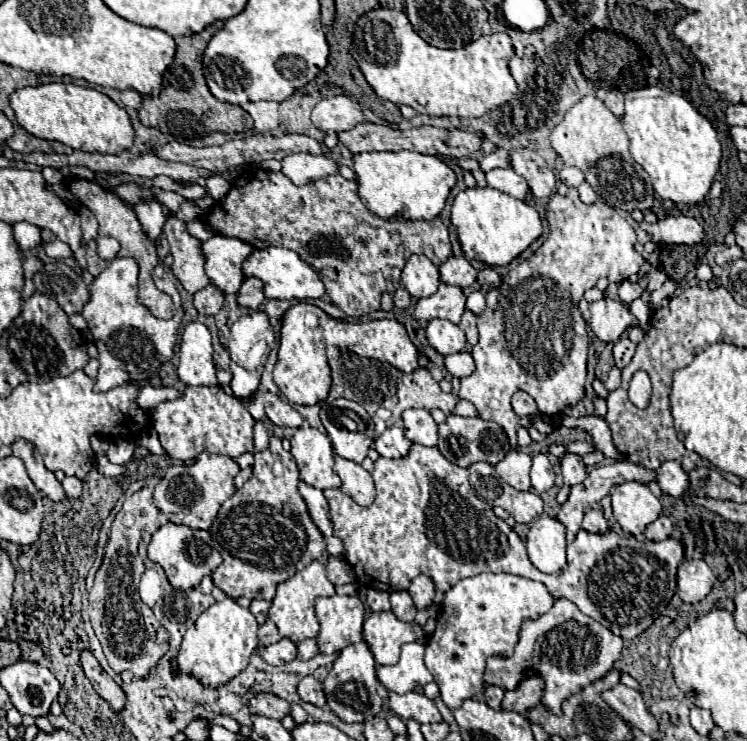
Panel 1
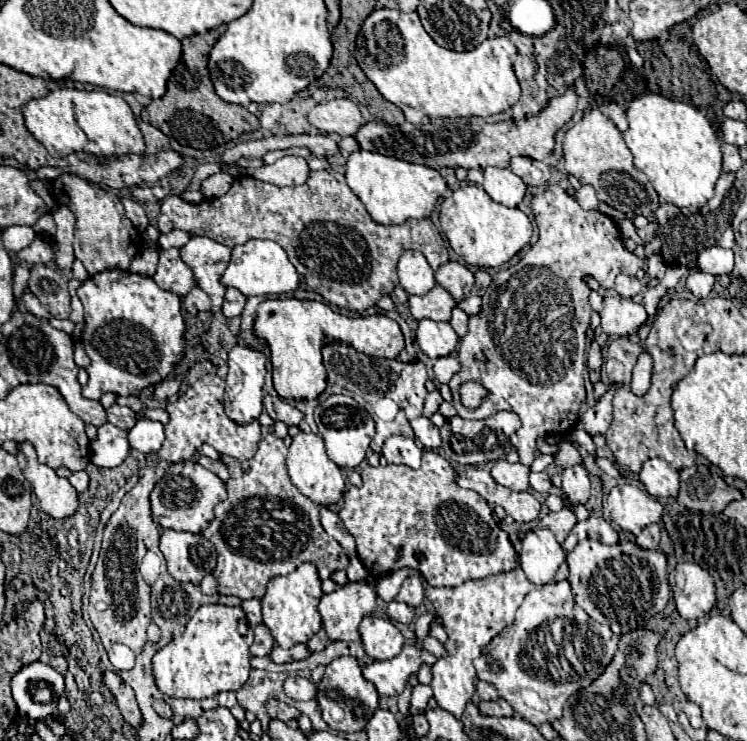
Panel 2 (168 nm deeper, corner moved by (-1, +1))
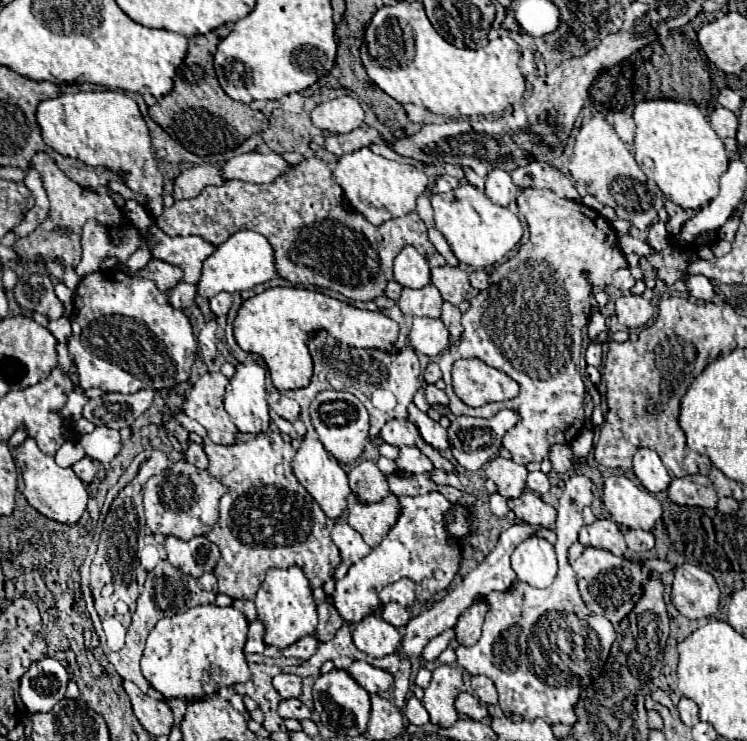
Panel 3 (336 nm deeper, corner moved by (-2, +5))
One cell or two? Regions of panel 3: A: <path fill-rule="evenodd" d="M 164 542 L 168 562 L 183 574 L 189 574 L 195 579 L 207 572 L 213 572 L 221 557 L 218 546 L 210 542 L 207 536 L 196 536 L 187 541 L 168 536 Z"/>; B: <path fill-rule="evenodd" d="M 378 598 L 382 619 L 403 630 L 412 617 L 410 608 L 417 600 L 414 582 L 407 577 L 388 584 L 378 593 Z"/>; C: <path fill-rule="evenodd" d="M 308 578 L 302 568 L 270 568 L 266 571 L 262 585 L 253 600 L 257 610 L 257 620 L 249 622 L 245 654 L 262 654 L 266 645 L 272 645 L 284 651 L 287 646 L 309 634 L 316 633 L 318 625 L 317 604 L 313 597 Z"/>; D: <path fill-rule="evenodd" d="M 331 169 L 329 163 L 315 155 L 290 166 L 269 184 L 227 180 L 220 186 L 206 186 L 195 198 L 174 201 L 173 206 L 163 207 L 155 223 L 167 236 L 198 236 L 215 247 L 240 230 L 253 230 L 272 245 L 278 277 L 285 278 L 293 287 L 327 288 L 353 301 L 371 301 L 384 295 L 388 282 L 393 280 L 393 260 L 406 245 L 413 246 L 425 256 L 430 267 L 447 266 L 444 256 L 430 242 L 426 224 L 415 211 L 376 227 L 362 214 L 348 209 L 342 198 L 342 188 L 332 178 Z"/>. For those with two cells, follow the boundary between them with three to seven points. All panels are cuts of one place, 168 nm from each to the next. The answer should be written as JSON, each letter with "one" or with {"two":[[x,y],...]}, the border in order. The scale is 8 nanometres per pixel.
{"A":"one","B":{"two":[[381,606],[389,601],[396,601],[409,609]]},"C":{"two":[[257,620],[263,625],[263,641],[266,644]]},"D":"one"}

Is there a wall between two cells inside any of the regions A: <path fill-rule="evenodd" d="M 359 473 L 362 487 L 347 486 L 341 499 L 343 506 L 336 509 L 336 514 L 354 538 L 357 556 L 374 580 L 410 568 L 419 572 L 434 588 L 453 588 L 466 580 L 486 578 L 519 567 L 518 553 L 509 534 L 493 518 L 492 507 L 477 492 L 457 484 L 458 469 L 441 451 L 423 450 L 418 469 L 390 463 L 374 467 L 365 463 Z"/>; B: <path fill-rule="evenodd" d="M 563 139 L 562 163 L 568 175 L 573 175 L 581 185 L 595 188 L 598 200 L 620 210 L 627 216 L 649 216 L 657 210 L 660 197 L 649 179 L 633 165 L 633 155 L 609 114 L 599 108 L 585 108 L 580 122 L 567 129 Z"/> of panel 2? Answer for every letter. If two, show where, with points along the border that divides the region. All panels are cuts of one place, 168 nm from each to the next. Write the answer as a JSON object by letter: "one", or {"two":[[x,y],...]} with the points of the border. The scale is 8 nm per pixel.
{"A":"one","B":"one"}

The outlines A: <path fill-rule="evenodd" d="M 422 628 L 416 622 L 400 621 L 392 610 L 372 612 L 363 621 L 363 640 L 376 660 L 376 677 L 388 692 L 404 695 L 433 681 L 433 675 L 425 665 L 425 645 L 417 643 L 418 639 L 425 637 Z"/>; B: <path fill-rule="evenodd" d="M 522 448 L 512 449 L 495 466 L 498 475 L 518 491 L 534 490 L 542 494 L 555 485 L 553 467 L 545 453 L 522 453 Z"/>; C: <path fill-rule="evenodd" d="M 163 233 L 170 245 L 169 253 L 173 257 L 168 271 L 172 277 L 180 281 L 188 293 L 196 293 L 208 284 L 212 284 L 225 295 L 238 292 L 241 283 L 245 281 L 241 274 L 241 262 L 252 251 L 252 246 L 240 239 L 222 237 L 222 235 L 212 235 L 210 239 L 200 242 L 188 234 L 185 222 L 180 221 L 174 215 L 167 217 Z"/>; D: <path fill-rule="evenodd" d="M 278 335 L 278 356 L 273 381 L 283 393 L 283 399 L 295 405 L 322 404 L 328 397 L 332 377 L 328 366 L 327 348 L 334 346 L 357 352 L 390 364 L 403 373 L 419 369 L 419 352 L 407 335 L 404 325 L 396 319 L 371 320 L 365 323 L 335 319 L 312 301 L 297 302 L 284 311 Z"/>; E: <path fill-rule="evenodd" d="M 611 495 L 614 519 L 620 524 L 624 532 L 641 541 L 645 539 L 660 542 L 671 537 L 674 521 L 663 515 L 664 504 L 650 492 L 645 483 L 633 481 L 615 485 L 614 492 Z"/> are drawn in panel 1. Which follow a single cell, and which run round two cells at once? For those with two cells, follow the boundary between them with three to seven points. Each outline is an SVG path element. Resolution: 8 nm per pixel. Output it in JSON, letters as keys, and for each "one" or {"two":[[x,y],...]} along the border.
{"A":{"two":[[416,642],[406,642],[400,648],[398,659],[393,664],[377,666]]},"B":{"two":[[532,453],[528,473],[532,488]]},"C":{"two":[[201,242],[199,248],[200,254],[203,257],[203,271],[211,283]]},"D":"one","E":{"two":[[662,514],[645,527],[643,530],[644,538]]}}

